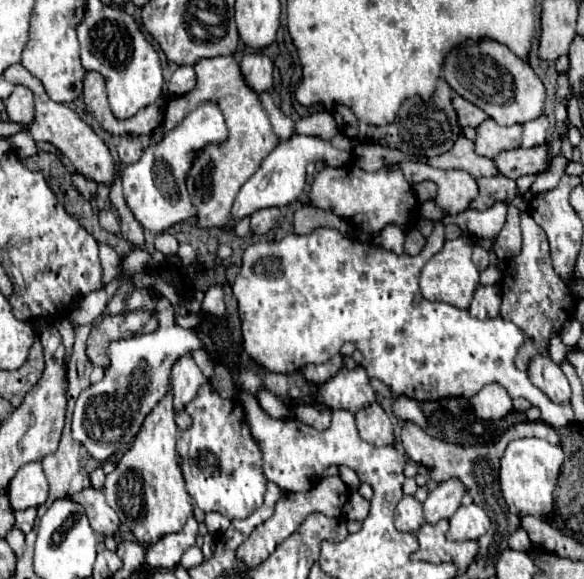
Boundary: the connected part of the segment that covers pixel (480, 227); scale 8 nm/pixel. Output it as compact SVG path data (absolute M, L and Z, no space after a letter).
M495 203L487 211L467 209L465 213L449 217L447 221L457 223L463 231L477 235L477 237L497 237L501 227L505 225L505 217L507 217L507 205Z

